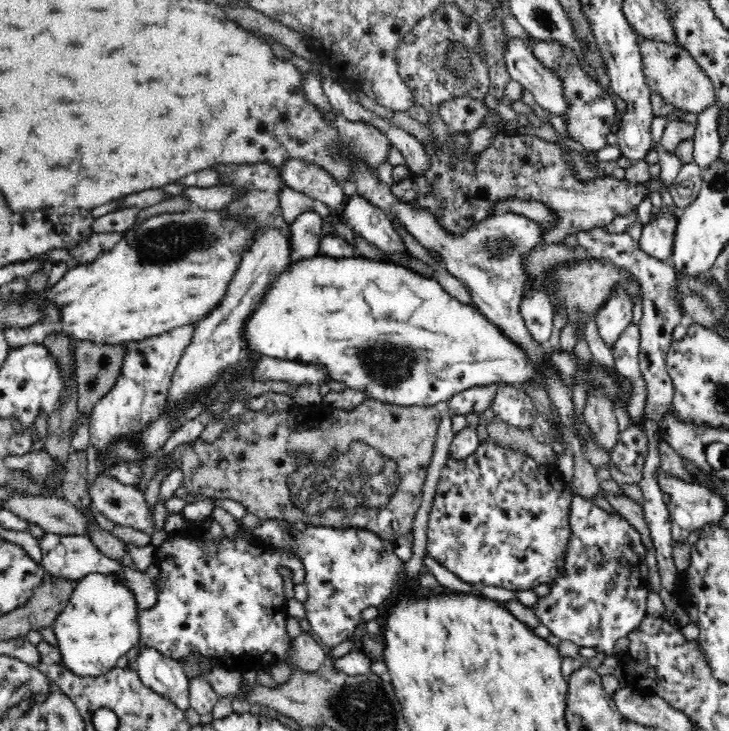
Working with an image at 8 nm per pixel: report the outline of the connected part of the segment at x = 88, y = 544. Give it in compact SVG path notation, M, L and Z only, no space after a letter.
M46 532L40 540L40 552L42 552L42 566L44 570L48 572L48 576L52 580L80 580L84 576L88 576L90 572L116 572L120 574L124 580L128 580L128 586L130 590L136 594L136 600L140 604L140 610L152 610L156 604L158 604L158 588L154 584L154 580L160 576L160 568L154 564L148 568L146 574L138 572L138 570L132 570L132 568L126 568L122 566L118 560L106 556L88 536L60 536L60 534L52 534L52 532Z

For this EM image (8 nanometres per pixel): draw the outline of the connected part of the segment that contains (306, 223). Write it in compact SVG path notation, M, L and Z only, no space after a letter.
M302 212L290 226L292 232L292 264L302 258L318 256L318 238L322 236L324 216L318 212Z

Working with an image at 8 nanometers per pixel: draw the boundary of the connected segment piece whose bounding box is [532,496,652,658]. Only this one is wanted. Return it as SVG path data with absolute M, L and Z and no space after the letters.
M574 496L572 514L570 514L572 542L568 546L568 558L564 576L560 576L550 586L550 596L540 598L536 606L532 606L538 620L560 640L572 640L578 648L594 648L598 654L614 658L614 644L618 638L628 636L648 614L646 614L646 598L652 590L648 582L648 566L646 554L648 550L642 544L642 538L636 528L628 524L620 514L608 514L602 508L594 506L582 496Z

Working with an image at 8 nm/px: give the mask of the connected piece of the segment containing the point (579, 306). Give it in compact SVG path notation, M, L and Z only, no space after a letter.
M586 256L586 260L574 260L574 262L560 262L552 266L550 272L544 272L544 288L534 288L534 290L544 290L552 312L554 314L564 314L566 322L560 330L560 348L566 350L568 354L574 354L574 348L580 338L584 336L584 326L590 320L590 314L598 314L604 304L614 296L614 292L624 292L630 296L632 304L636 296L640 294L640 284L632 280L626 272L626 268L616 266L610 262L610 258L596 258L596 256Z

